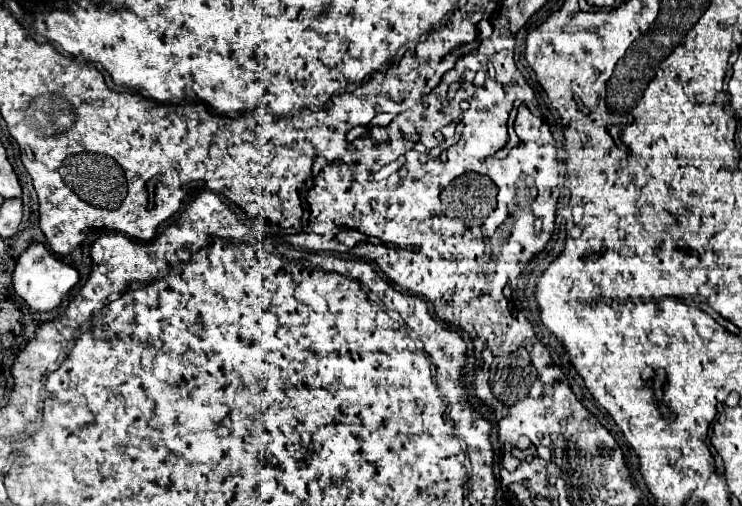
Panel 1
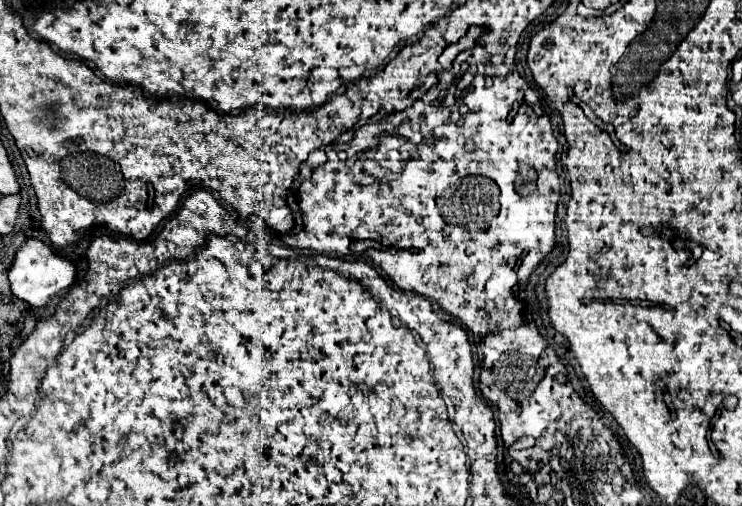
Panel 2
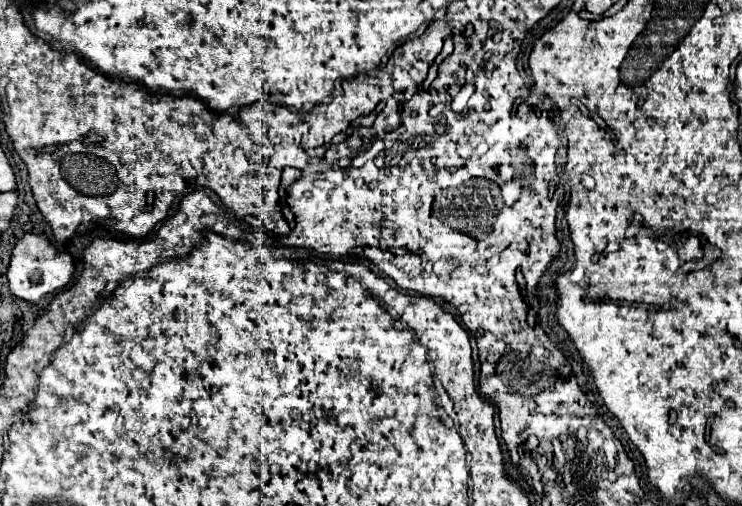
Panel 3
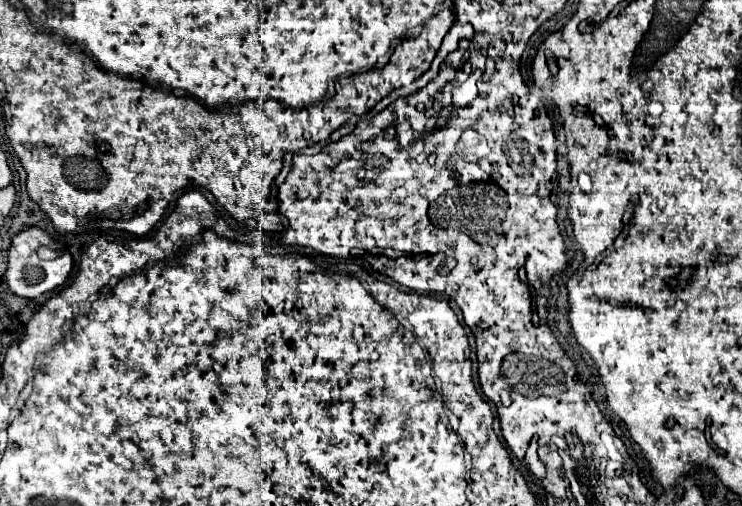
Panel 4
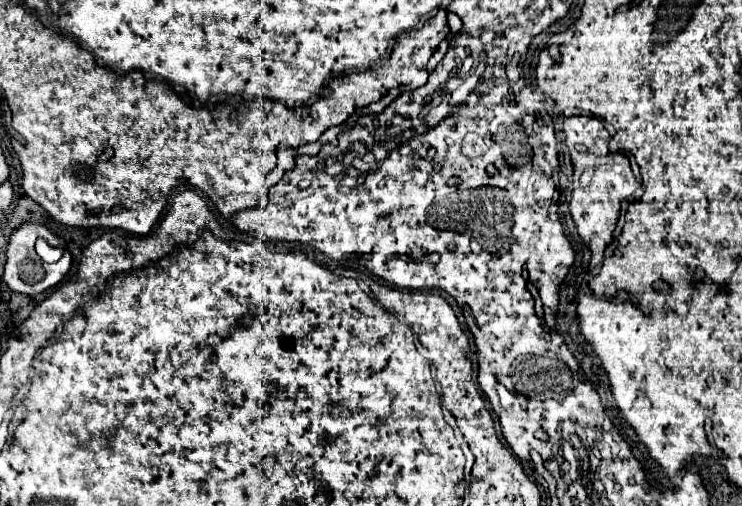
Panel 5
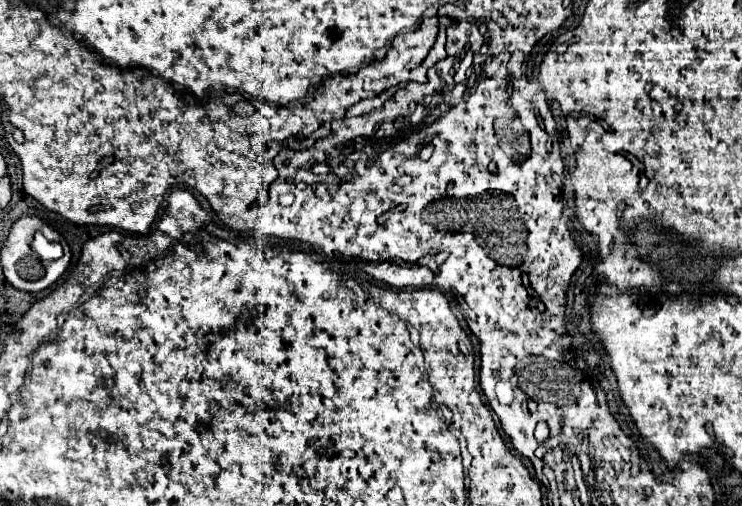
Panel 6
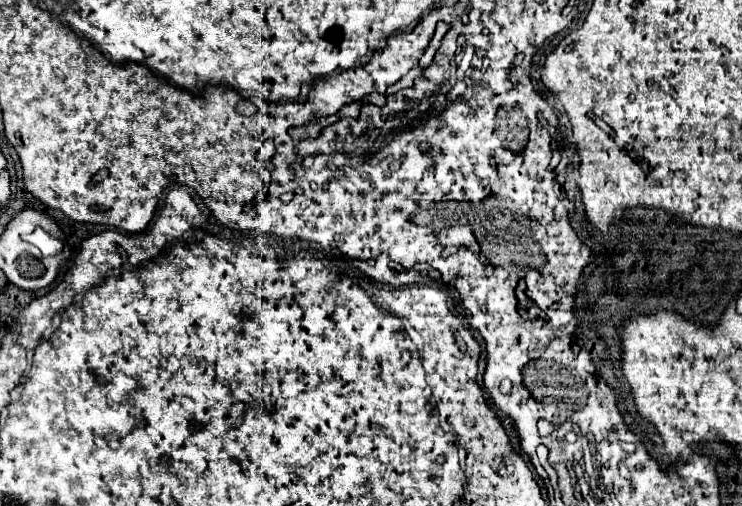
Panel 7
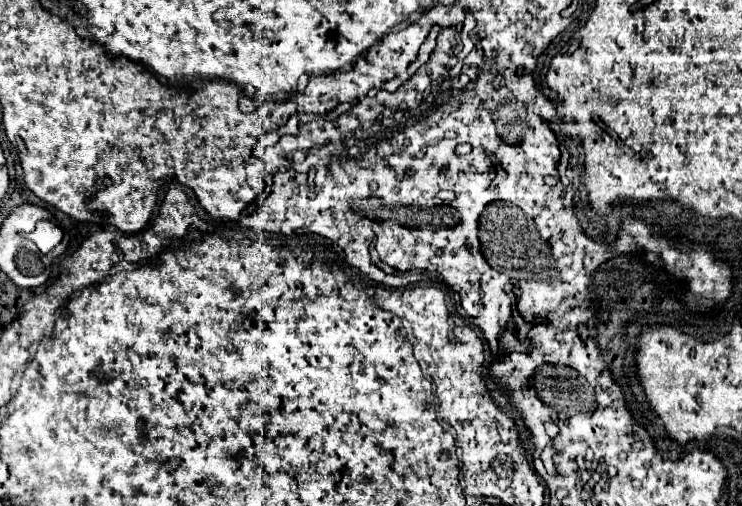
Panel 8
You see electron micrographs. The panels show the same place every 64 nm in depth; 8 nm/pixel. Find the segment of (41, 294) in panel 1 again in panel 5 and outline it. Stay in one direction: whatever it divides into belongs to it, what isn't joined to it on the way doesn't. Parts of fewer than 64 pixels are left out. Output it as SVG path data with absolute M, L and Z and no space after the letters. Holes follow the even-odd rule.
M22 224L18 230L14 230L14 234L10 236L10 242L8 242L8 248L6 248L6 270L4 270L4 282L8 284L8 288L12 292L18 292L18 294L24 294L24 296L38 296L42 294L44 290L48 288L54 288L70 270L72 266L72 256L70 252L66 250L64 256L56 262L56 264L46 264L42 262L42 258L36 254L34 250L34 244L38 238L44 238L50 246L62 246L64 240L60 240L58 236L54 236L48 228L40 226L40 224Z

